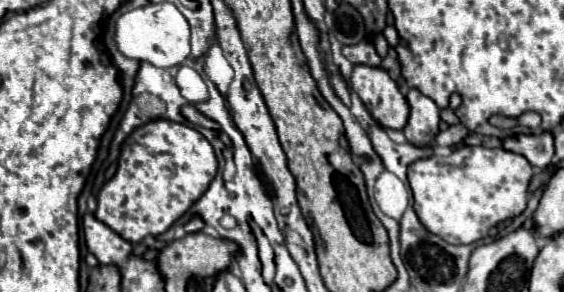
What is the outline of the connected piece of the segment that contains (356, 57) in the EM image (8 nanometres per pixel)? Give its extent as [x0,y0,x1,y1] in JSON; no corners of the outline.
[342,40,382,66]

